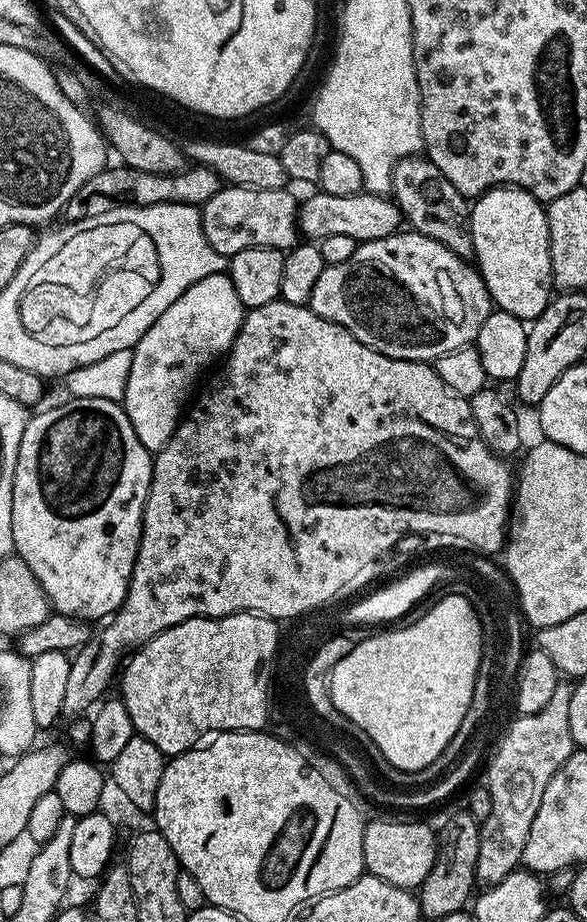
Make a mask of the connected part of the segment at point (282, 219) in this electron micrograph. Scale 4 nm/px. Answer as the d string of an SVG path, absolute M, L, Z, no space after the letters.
M235 186L221 187L200 208L200 221L202 230L206 234L206 242L218 250L225 258L230 258L242 250L250 250L254 246L263 248L278 248L287 250L295 248L298 243L298 200L288 193L287 187L278 190L254 190L253 188L238 188Z

